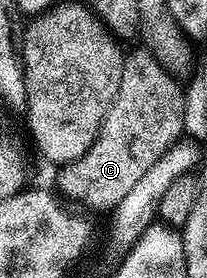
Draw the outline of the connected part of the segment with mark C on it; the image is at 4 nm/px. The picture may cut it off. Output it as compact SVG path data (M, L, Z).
M149 51L128 52L123 61L123 77L119 77L119 93L115 93L115 101L111 101L103 117L97 140L83 157L58 170L61 172L57 175L56 190L66 200L69 198L70 204L82 203L93 211L109 213L117 207L139 177L182 136L185 95L177 83L180 82L169 75Z

